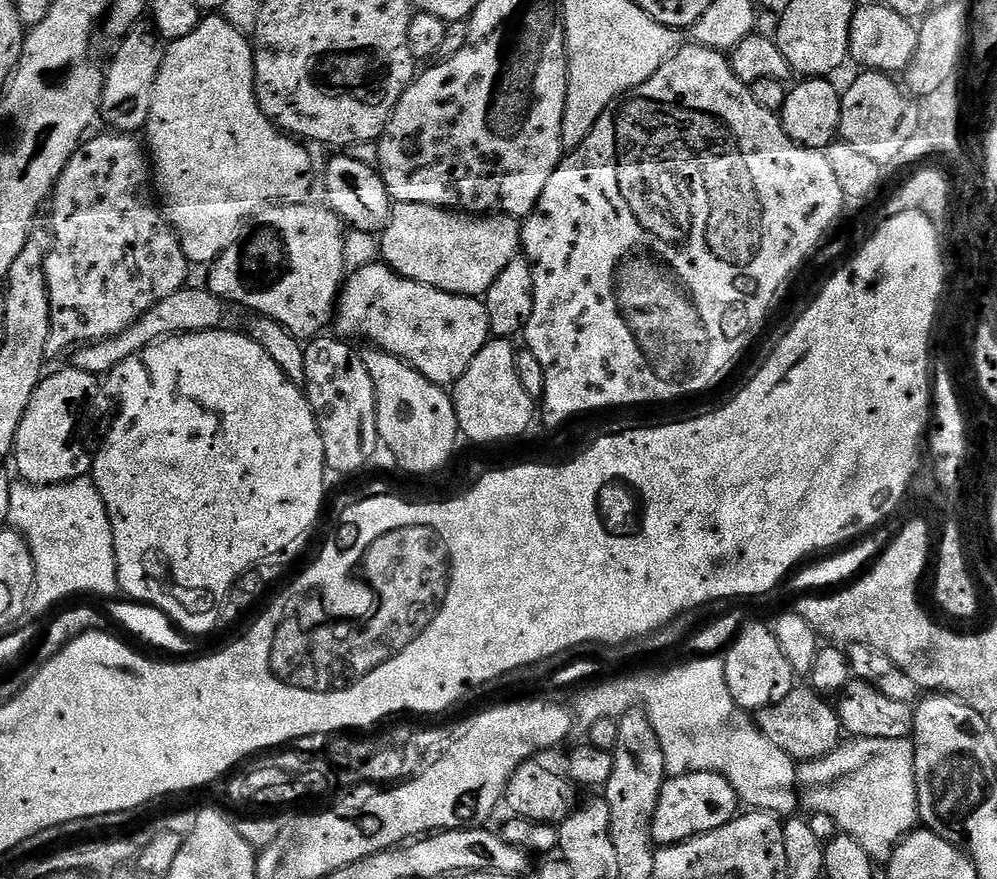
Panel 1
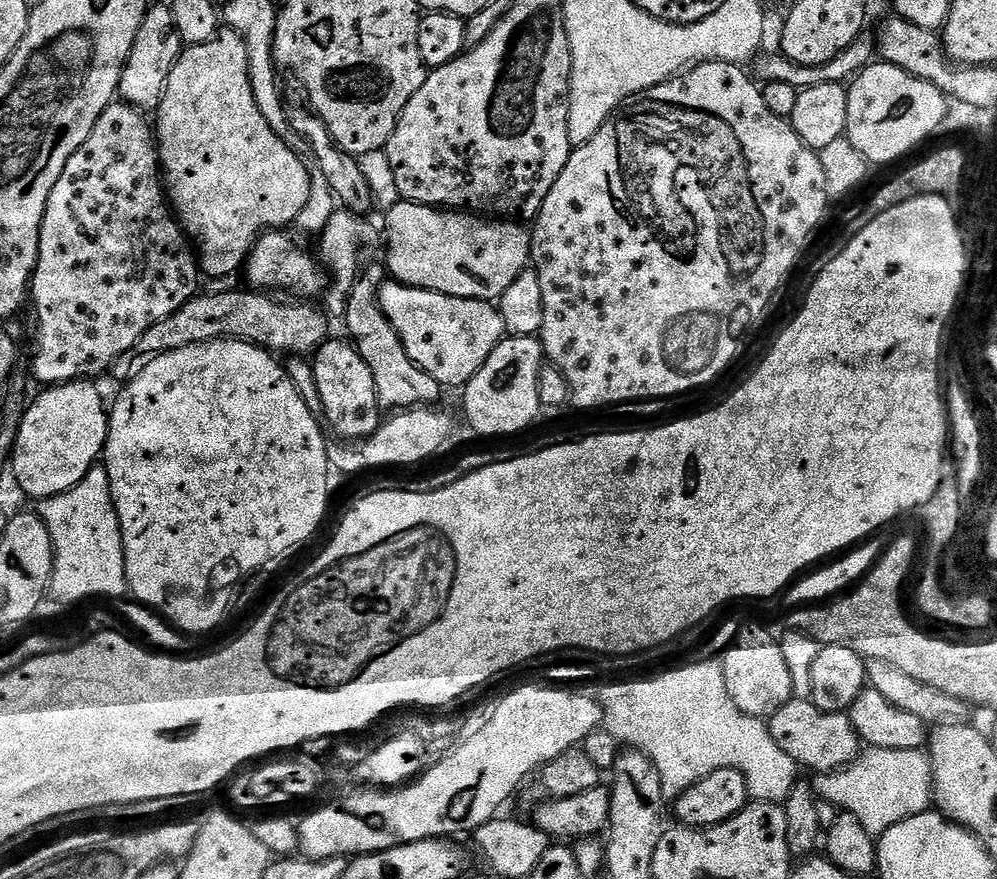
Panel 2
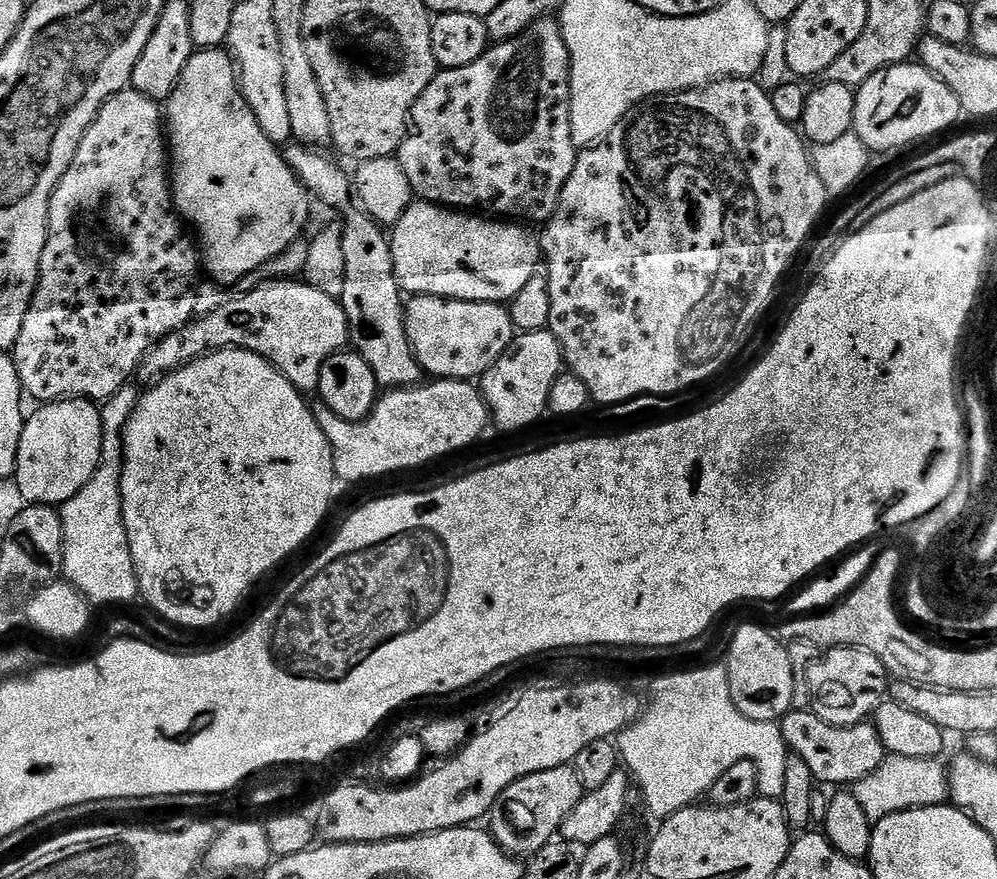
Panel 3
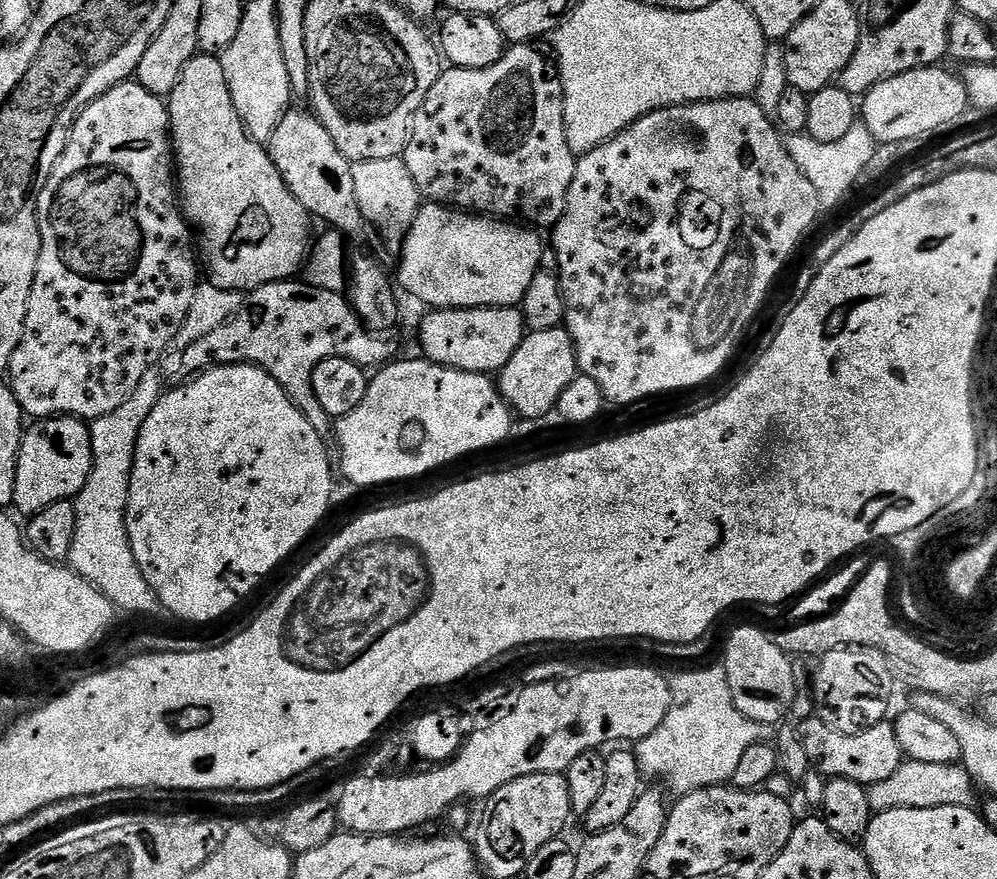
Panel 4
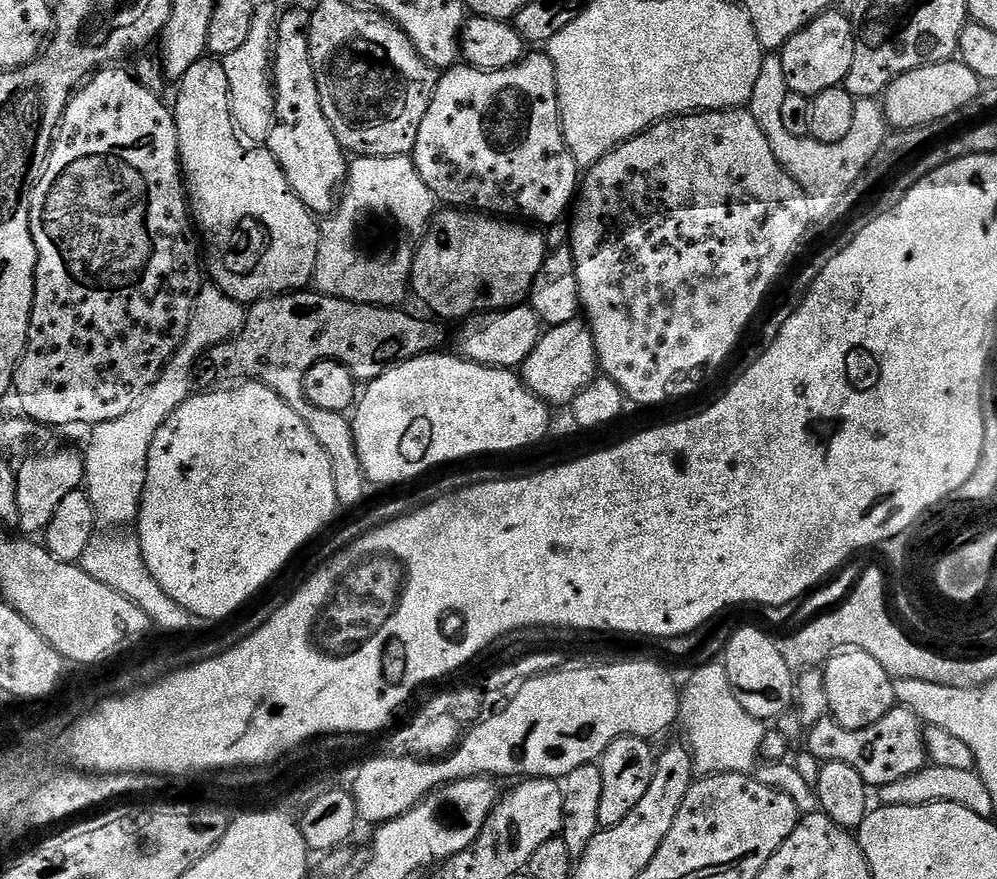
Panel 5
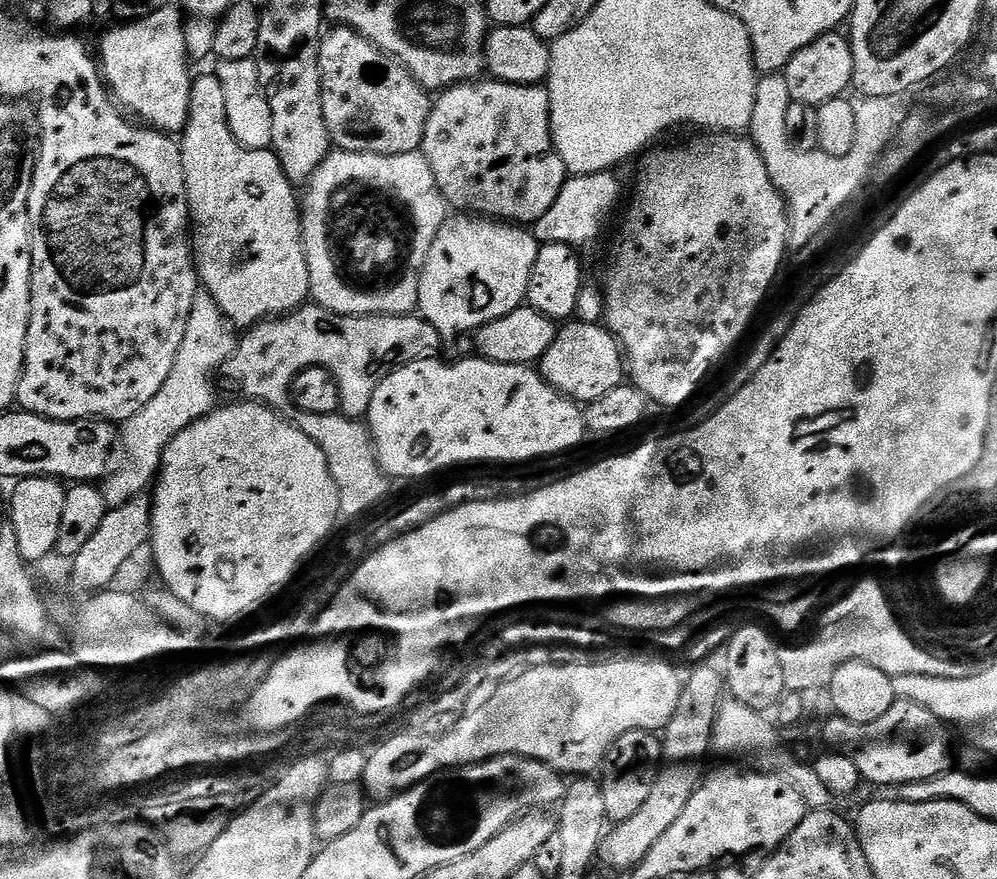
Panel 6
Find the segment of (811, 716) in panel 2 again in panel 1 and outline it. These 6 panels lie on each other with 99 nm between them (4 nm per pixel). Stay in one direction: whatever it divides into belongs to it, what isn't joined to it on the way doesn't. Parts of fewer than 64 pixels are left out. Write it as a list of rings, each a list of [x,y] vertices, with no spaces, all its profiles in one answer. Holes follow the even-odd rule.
[[[796,686],[782,701],[761,709],[755,722],[764,739],[797,762],[820,760],[834,751],[842,740],[837,709],[819,692],[813,692],[808,686]]]

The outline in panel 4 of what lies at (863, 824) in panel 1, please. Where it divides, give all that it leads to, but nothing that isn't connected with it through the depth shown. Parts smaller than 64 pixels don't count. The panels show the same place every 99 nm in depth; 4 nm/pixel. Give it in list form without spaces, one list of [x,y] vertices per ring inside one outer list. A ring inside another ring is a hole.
[[[905,759],[904,763],[890,774],[890,778],[871,785],[868,797],[873,813],[902,810],[903,808],[937,808],[938,806],[962,806],[971,808],[977,802],[977,785],[963,763],[941,764]]]

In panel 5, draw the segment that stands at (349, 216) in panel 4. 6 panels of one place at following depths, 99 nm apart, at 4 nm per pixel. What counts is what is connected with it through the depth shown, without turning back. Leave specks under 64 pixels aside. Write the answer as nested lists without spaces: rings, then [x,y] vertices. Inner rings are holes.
[[[298,8],[285,11],[277,19],[272,58],[276,121],[266,147],[278,166],[282,166],[282,174],[286,174],[286,182],[290,182],[297,198],[313,214],[331,214],[337,209],[338,197],[348,179],[350,160],[322,110],[322,98],[318,94],[310,58],[309,23],[309,13]]]

